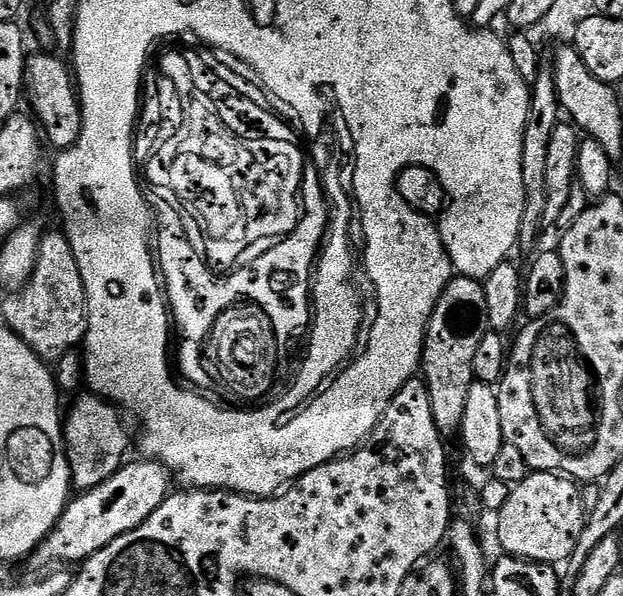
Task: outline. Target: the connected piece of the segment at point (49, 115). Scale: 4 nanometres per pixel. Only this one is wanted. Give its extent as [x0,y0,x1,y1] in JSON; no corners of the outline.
[24,54,82,152]

